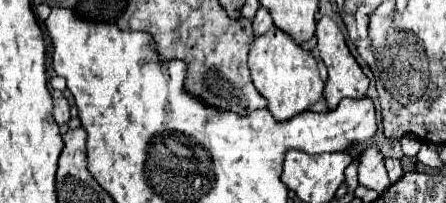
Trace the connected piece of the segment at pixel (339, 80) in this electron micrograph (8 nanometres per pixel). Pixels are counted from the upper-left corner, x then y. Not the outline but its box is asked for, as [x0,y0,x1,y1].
[316,16,368,110]

